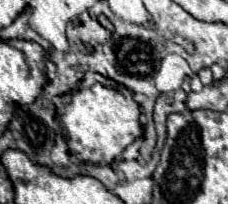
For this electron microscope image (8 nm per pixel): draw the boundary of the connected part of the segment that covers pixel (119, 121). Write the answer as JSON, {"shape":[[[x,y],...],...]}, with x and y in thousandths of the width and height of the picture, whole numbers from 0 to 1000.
{"shape":[[[417,412],[399,431],[320,441],[311,500],[268,569],[268,608],[294,647],[294,716],[311,745],[399,804],[478,804],[539,755],[548,716],[618,667],[610,569],[610,510],[575,471],[557,480],[504,431]]]}

